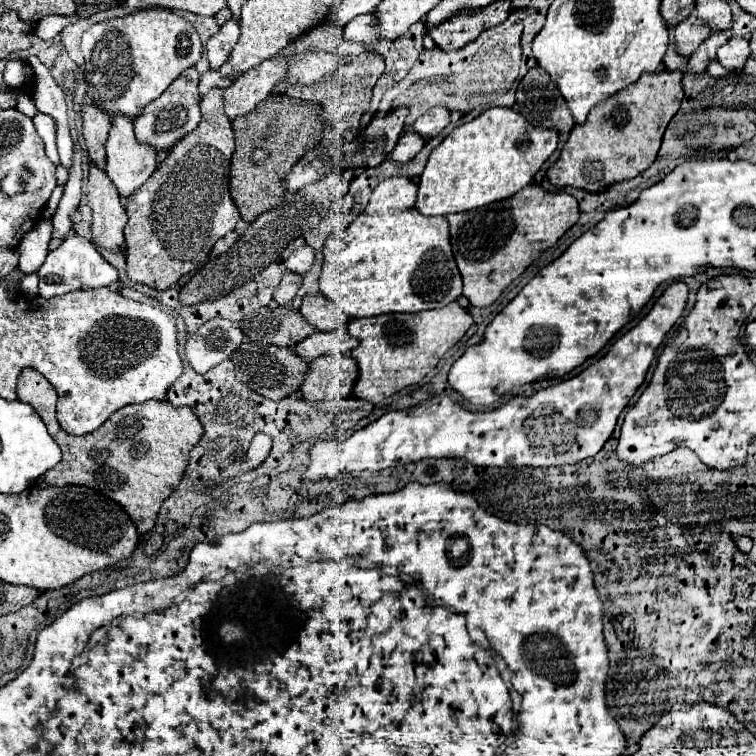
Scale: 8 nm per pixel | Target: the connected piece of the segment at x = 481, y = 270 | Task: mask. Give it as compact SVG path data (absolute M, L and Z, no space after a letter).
M530 184L496 204L448 214L452 252L464 282L462 296L466 296L472 306L490 306L514 278L518 278L546 248L558 242L578 220L578 214L580 210L574 196L566 192L546 192L538 184Z

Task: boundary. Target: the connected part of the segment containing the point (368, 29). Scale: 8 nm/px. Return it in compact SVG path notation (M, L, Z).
M362 14L350 20L344 26L344 38L362 44L364 48L372 48L378 42L378 28L374 28L374 16Z

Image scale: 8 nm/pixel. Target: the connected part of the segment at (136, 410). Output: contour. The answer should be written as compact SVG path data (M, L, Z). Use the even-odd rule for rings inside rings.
M24 368L18 376L18 400L38 410L50 436L62 448L62 462L42 474L36 480L36 488L68 484L94 488L118 502L142 534L154 528L162 502L172 494L182 478L190 448L198 444L204 434L202 424L192 408L174 408L168 400L148 400L146 404L130 404L126 408L120 408L96 432L90 432L86 436L70 436L60 428L56 420L56 390L34 368Z

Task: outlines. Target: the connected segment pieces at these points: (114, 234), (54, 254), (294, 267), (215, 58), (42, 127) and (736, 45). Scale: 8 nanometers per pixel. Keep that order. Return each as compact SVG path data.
M90 164L86 198L88 198L88 206L92 208L90 230L92 230L94 242L106 250L124 254L126 240L122 230L128 218L114 184L106 176L106 172L96 168L94 164Z
M78 234L68 236L60 248L50 250L46 256L46 262L40 266L38 270L39 277L39 295L50 299L54 296L62 296L74 290L82 290L86 286L86 290L94 290L110 286L114 282L118 282L118 272L116 268L112 268L94 248L94 244L88 238L82 238Z
M300 246L292 252L292 256L286 260L286 268L290 272L296 272L296 274L304 274L312 268L314 264L314 248L310 246Z
M230 18L216 36L212 36L206 44L206 52L208 52L208 60L210 60L210 68L220 68L226 58L230 56L236 40L240 36L240 22L236 18Z
M36 112L36 116L32 118L34 124L36 124L36 130L40 134L40 138L44 140L46 144L46 154L48 158L58 164L58 150L56 150L56 120L44 112Z
M730 38L722 48L718 48L718 62L732 72L740 72L748 56L750 56L750 48L748 48L748 40L744 38Z

